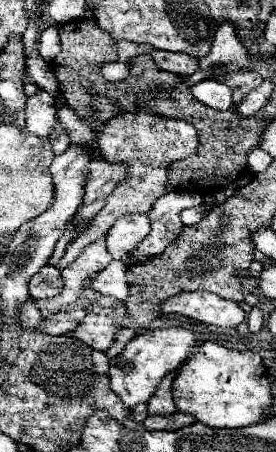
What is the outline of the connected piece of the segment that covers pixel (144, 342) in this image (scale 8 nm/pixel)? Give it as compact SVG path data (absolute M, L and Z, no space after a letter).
M168 327L168 329L138 333L116 357L116 361L110 365L108 369L110 389L124 401L128 409L136 407L138 403L146 403L156 391L162 377L178 369L194 353L194 343L196 343L194 333L182 327Z

